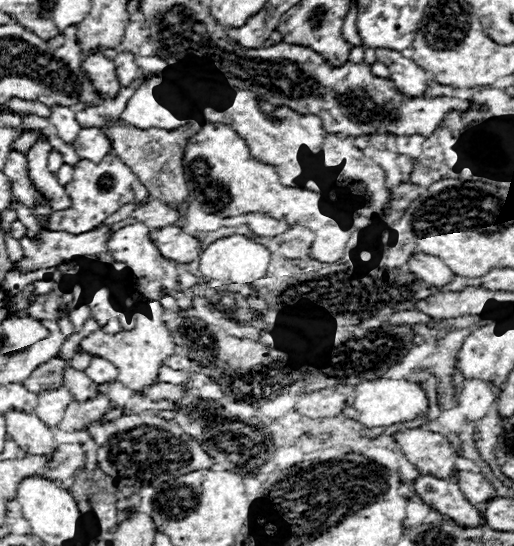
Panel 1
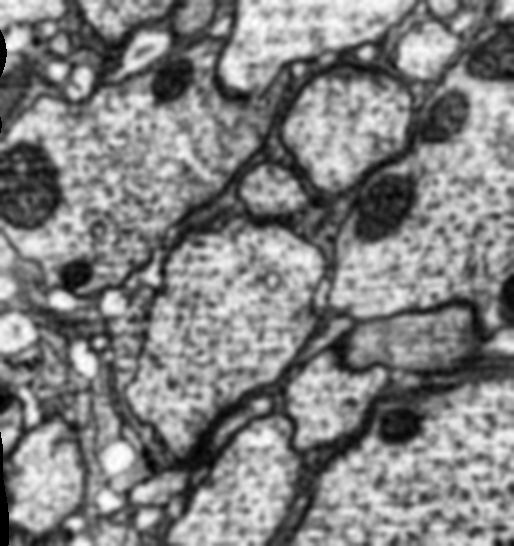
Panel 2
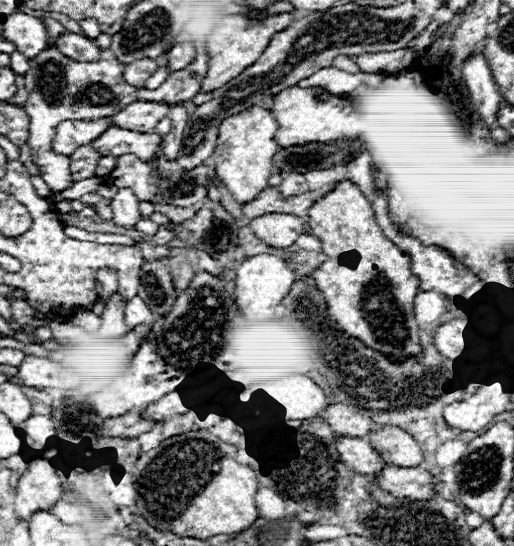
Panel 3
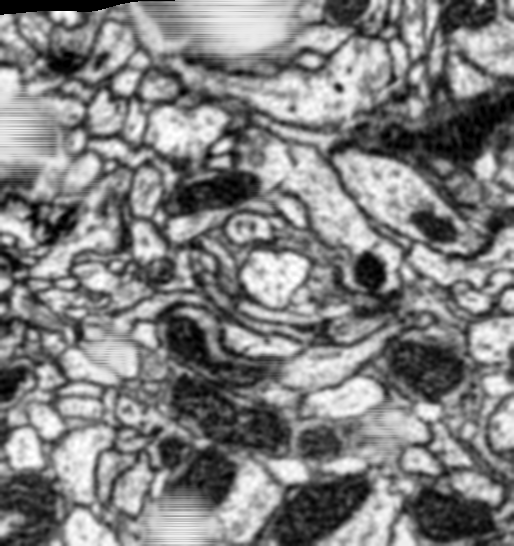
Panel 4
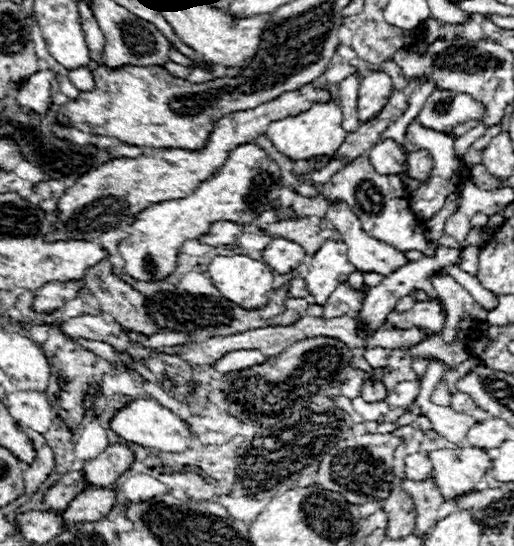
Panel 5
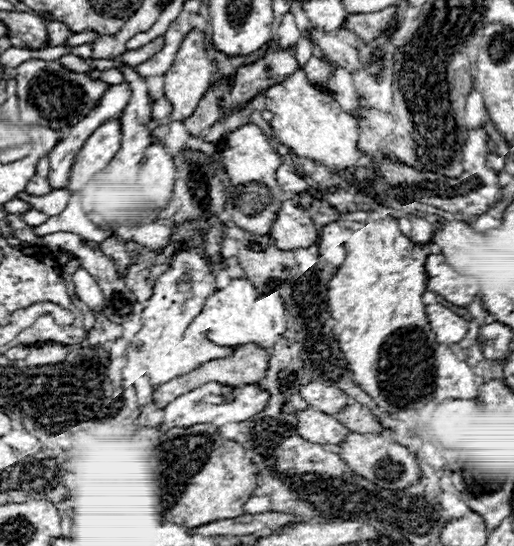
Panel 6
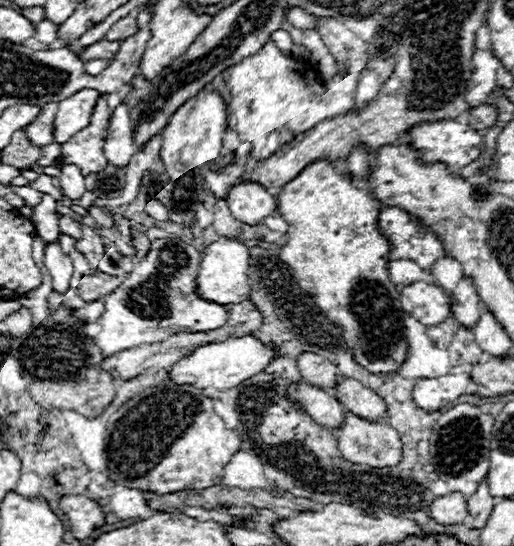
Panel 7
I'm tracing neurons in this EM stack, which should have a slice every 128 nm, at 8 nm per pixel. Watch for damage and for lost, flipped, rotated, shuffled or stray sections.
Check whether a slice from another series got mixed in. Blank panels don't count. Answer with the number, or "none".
2

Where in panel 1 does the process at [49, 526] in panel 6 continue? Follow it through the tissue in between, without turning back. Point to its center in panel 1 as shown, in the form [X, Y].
[25, 428]

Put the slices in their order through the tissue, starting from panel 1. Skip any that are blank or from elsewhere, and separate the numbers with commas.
1, 5, 4, 3, 7, 6

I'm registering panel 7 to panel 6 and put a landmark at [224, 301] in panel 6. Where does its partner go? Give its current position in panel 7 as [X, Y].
[209, 268]

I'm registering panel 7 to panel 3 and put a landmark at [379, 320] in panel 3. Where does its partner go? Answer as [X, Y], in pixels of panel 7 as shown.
[353, 283]

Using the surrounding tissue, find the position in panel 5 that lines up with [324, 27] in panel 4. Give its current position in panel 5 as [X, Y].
[168, 62]

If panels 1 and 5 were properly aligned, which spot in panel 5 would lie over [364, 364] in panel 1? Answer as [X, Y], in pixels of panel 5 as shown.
[142, 382]

